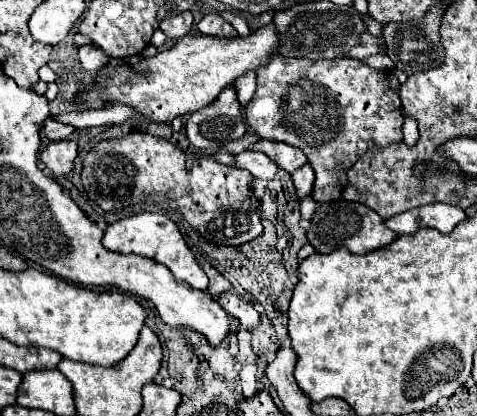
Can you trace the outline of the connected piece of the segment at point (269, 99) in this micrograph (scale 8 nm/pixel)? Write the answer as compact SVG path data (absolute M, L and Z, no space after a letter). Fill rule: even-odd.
M272 55L266 65L256 69L256 77L256 93L244 107L246 121L250 129L262 139L294 145L308 157L308 163L316 173L312 197L318 203L328 203L340 197L340 191L346 185L346 171L360 159L360 155L370 151L372 145L388 145L403 140L404 117L400 115L398 97L400 83L392 71L376 71L350 57L332 61L308 61Z

